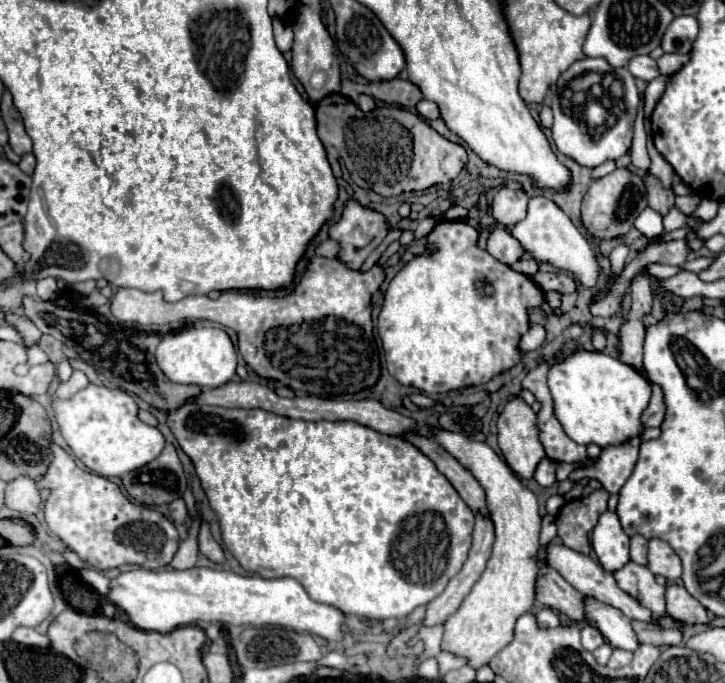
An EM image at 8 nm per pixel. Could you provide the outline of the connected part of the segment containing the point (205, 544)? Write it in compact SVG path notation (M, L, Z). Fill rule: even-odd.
M203 522L201 524L201 530L199 530L199 552L205 554L209 560L213 562L223 562L225 556L223 556L223 550L221 546L215 542L215 538L211 536L211 530L209 530L209 524Z

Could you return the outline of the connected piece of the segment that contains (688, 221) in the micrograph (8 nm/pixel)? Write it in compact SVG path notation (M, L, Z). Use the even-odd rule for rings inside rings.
M671 208L671 212L663 218L663 226L665 226L663 234L667 234L667 232L671 232L671 230L675 230L675 228L681 228L681 226L693 226L693 228L699 228L701 222L695 222L693 218L685 216L685 214L679 212L677 208Z

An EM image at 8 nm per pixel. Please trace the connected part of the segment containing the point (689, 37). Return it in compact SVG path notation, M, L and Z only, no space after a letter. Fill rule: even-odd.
M677 16L665 30L661 38L663 52L675 52L675 54L687 54L691 50L693 40L697 38L699 24L695 16Z

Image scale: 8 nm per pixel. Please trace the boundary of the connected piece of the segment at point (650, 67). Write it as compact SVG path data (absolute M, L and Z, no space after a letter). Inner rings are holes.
M633 56L629 60L629 72L635 76L635 78L641 78L645 82L651 82L653 78L659 76L659 70L657 70L657 64L651 56Z

